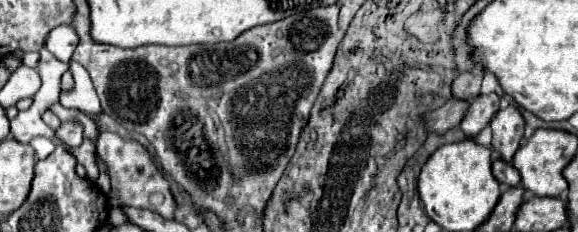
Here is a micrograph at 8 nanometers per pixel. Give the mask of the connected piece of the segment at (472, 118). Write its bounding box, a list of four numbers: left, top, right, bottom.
[460,94,500,136]

